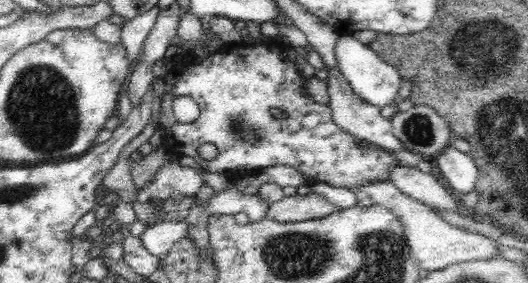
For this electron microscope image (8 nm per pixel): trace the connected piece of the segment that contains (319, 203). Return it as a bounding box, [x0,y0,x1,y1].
[265,193,337,224]

